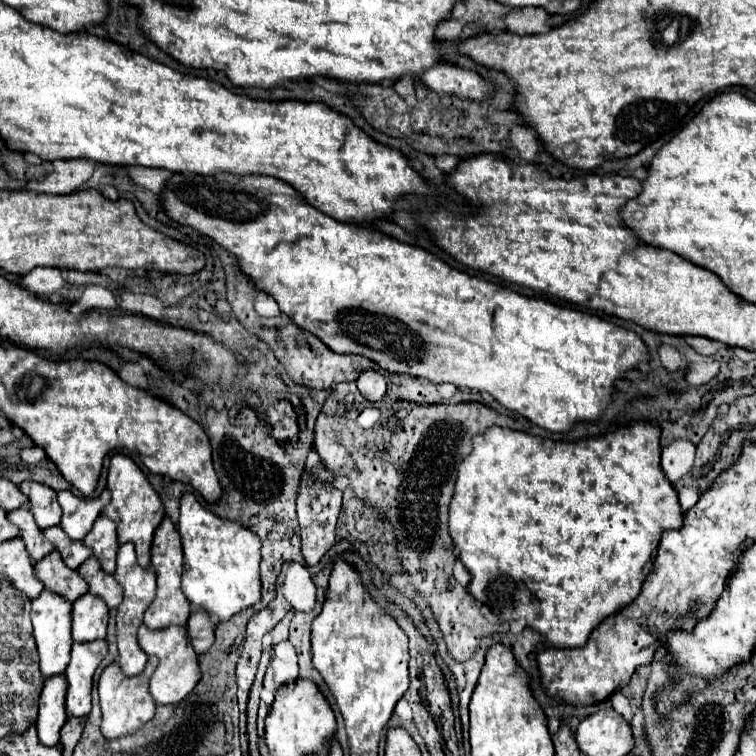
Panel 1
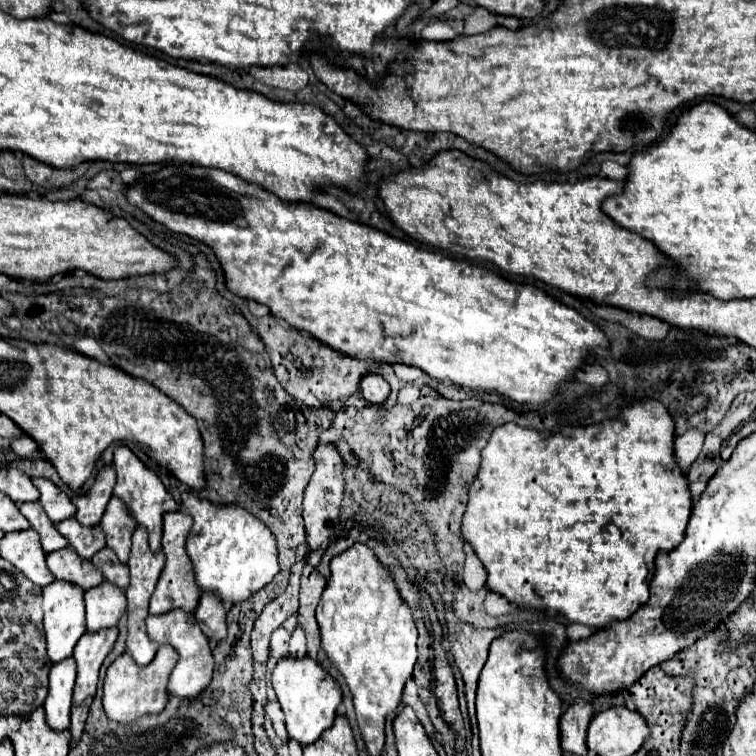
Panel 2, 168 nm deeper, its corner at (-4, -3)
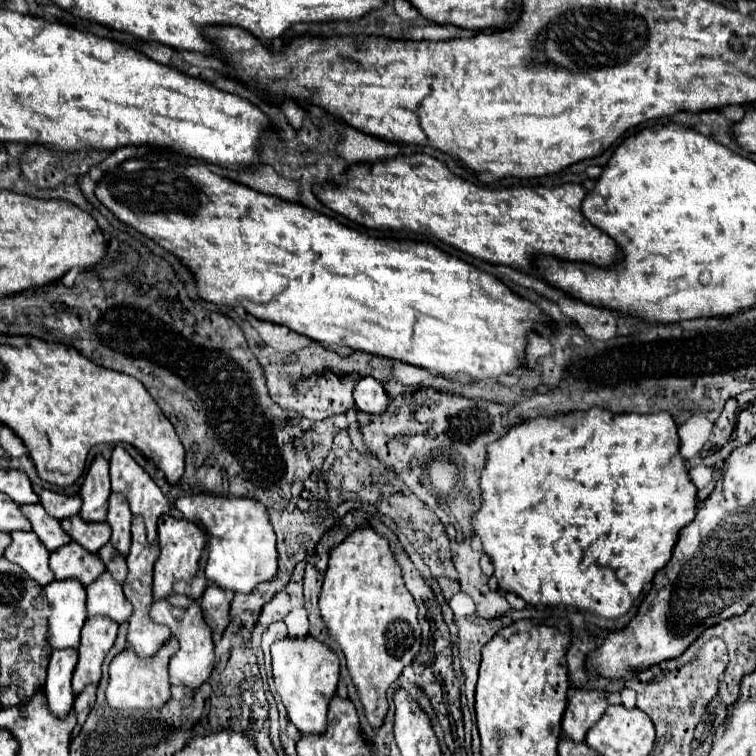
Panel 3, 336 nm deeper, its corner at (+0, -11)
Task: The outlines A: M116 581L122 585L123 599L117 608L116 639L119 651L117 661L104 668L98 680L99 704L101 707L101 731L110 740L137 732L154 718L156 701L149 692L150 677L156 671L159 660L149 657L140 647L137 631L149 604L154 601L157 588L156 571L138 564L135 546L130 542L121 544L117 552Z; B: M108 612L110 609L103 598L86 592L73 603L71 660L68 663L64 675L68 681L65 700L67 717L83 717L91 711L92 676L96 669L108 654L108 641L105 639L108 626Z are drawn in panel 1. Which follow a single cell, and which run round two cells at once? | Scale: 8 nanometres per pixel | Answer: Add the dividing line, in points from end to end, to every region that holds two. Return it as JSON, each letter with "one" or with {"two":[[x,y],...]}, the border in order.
{"A":{"two":[[148,656],[145,666],[136,675],[127,675],[117,664],[117,661]]},"B":{"two":[[104,638],[88,642],[73,643]]}}

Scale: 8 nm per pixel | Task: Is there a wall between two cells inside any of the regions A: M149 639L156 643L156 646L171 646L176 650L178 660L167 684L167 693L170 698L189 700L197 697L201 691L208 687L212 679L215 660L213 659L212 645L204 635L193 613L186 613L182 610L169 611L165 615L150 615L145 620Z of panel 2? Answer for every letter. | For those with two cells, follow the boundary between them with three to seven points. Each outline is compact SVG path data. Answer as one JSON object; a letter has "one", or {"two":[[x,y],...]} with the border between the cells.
{"A":"one"}

